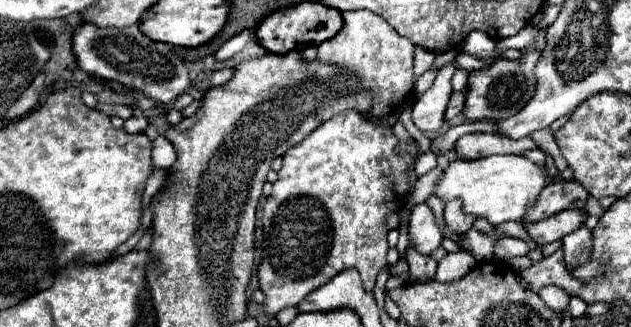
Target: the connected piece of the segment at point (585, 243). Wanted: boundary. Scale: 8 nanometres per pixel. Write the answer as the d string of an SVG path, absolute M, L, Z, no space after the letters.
M583 224L579 230L567 234L563 238L563 254L565 254L565 266L573 264L581 266L591 258L591 230Z

